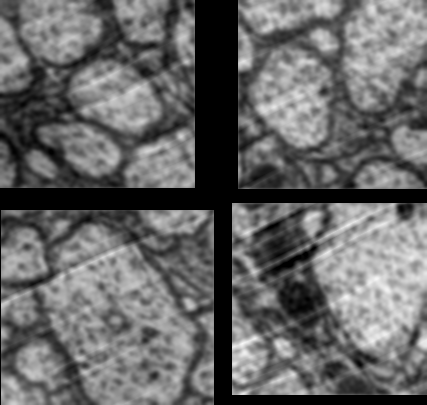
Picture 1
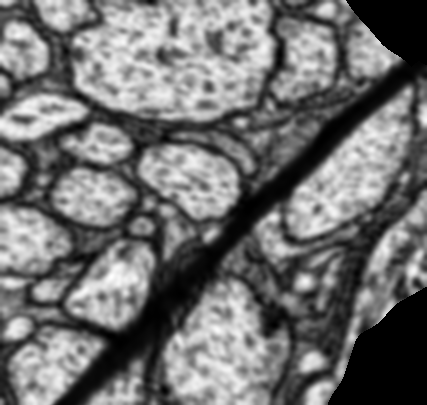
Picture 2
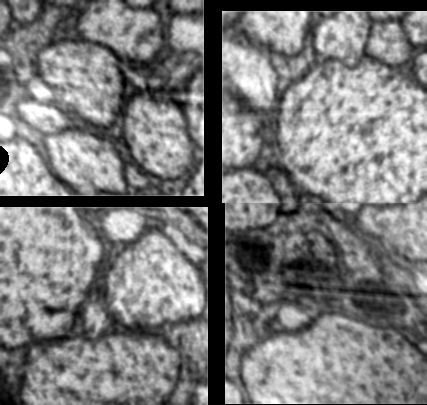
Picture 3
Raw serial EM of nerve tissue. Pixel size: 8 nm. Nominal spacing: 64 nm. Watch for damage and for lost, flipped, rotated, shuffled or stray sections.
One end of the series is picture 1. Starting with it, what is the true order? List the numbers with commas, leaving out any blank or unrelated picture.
1, 3, 2

